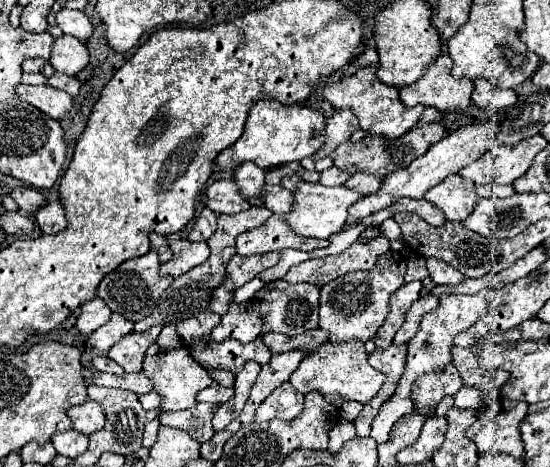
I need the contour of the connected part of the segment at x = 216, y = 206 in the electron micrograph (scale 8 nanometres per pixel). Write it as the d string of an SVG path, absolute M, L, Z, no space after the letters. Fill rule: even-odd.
M218 180L208 186L204 206L216 214L238 214L250 208L250 204L238 194L238 188L232 180Z

